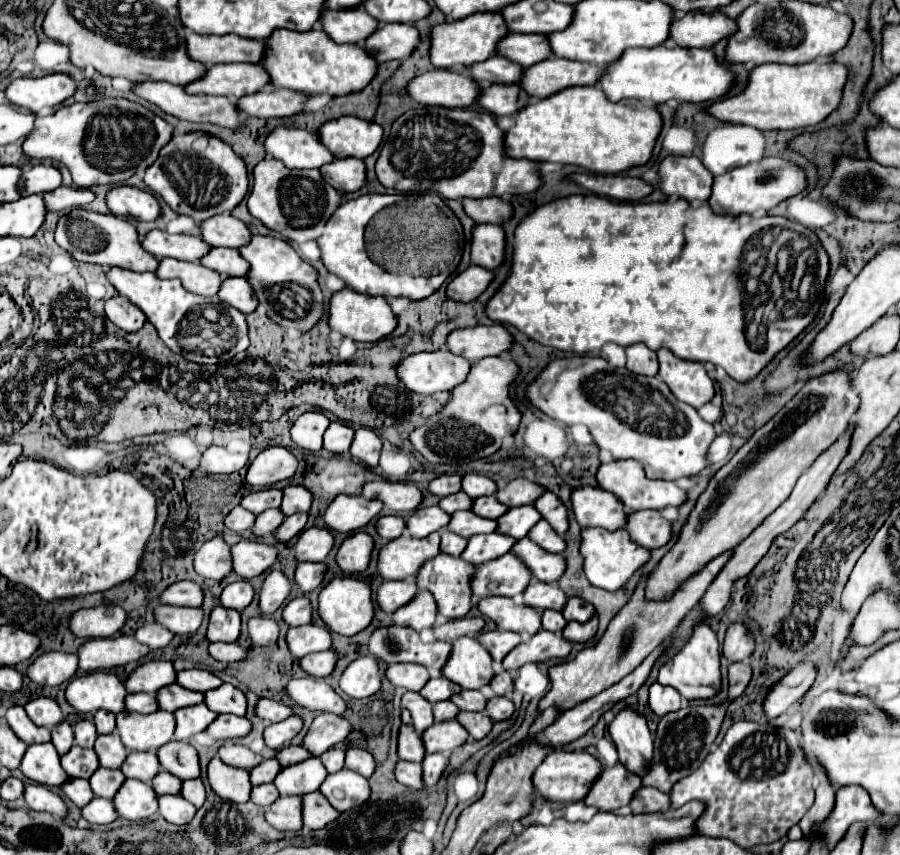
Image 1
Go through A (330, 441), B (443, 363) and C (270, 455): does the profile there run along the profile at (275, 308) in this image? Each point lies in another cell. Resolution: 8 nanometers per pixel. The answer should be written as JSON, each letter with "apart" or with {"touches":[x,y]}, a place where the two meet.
{"A":"apart","B":"apart","C":"apart"}

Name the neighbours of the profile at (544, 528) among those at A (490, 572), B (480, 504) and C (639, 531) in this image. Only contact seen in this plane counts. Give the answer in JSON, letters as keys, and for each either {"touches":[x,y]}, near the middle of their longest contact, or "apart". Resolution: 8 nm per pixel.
{"A":"apart","B":"apart","C":"apart"}

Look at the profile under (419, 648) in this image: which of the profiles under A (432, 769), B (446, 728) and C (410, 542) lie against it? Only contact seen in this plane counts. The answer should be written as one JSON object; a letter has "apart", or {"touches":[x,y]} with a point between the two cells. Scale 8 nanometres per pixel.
{"A":"apart","B":"apart","C":"apart"}

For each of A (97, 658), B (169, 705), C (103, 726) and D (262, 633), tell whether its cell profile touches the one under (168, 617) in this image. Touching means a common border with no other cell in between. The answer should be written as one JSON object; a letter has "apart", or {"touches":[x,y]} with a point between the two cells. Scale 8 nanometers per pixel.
{"A":"apart","B":"apart","C":"apart","D":"apart"}

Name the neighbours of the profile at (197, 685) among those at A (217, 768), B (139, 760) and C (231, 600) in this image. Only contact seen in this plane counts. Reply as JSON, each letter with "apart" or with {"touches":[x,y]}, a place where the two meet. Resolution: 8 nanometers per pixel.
{"A":"apart","B":"apart","C":"apart"}

